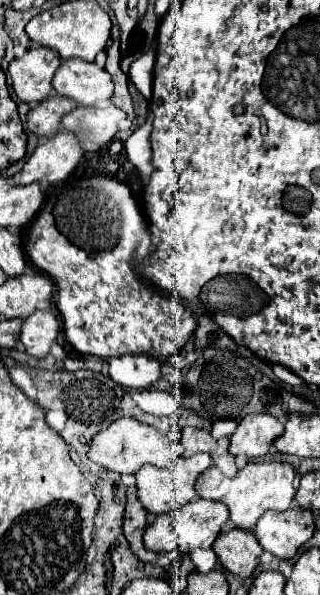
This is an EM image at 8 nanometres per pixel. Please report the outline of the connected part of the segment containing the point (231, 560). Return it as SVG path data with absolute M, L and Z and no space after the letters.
M235 527L235 529L225 529L219 533L217 541L213 543L213 551L217 553L221 565L229 573L245 579L259 565L263 547L259 545L253 533Z

